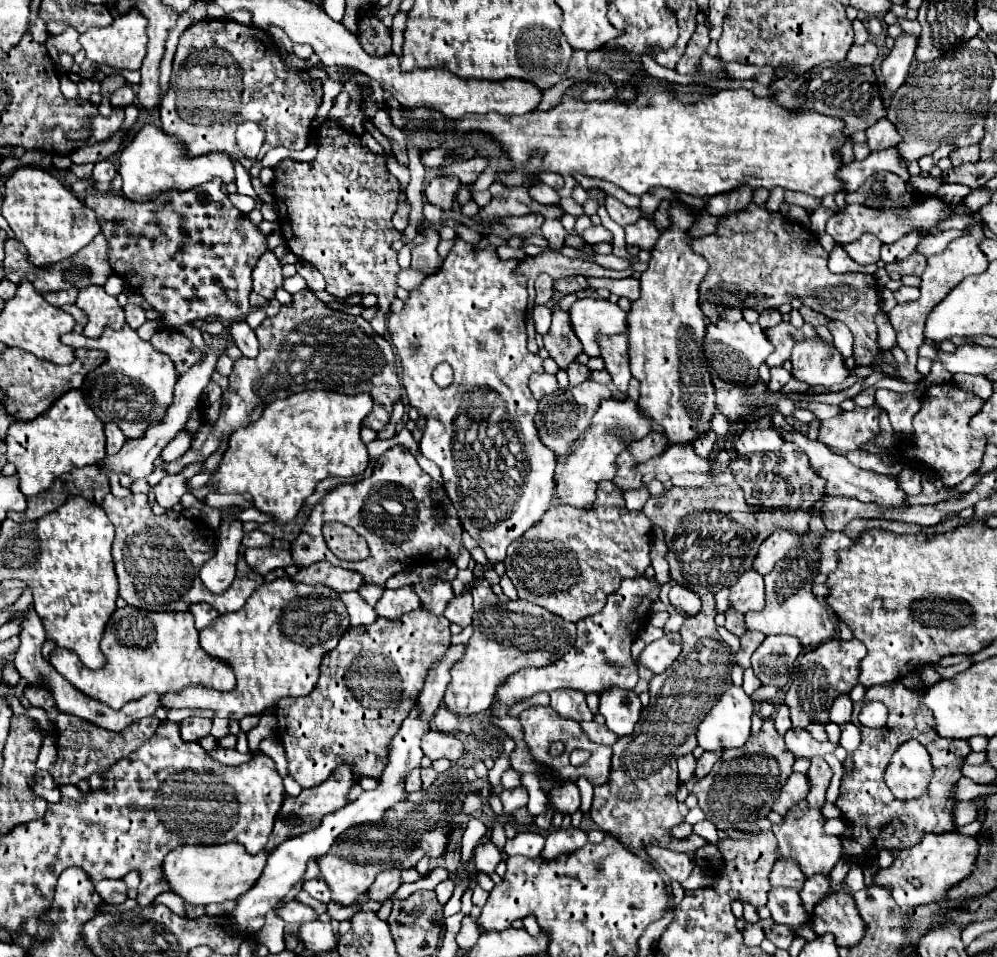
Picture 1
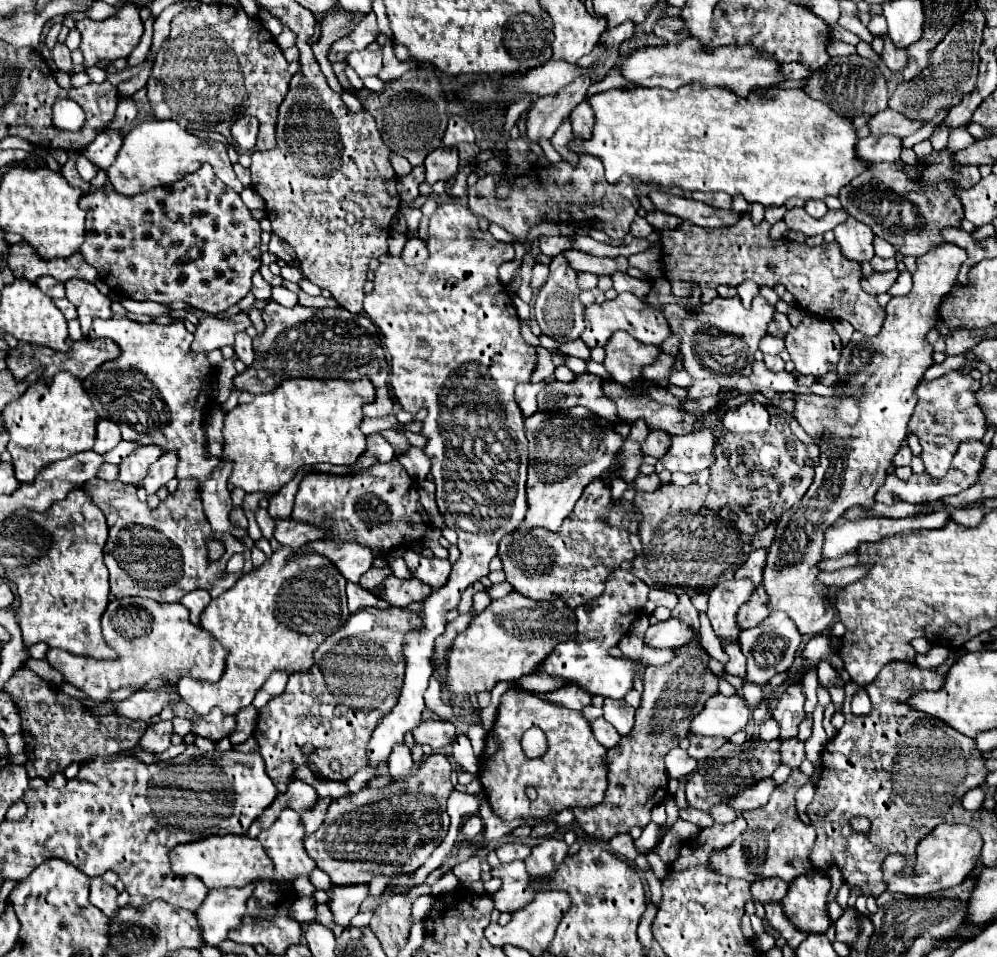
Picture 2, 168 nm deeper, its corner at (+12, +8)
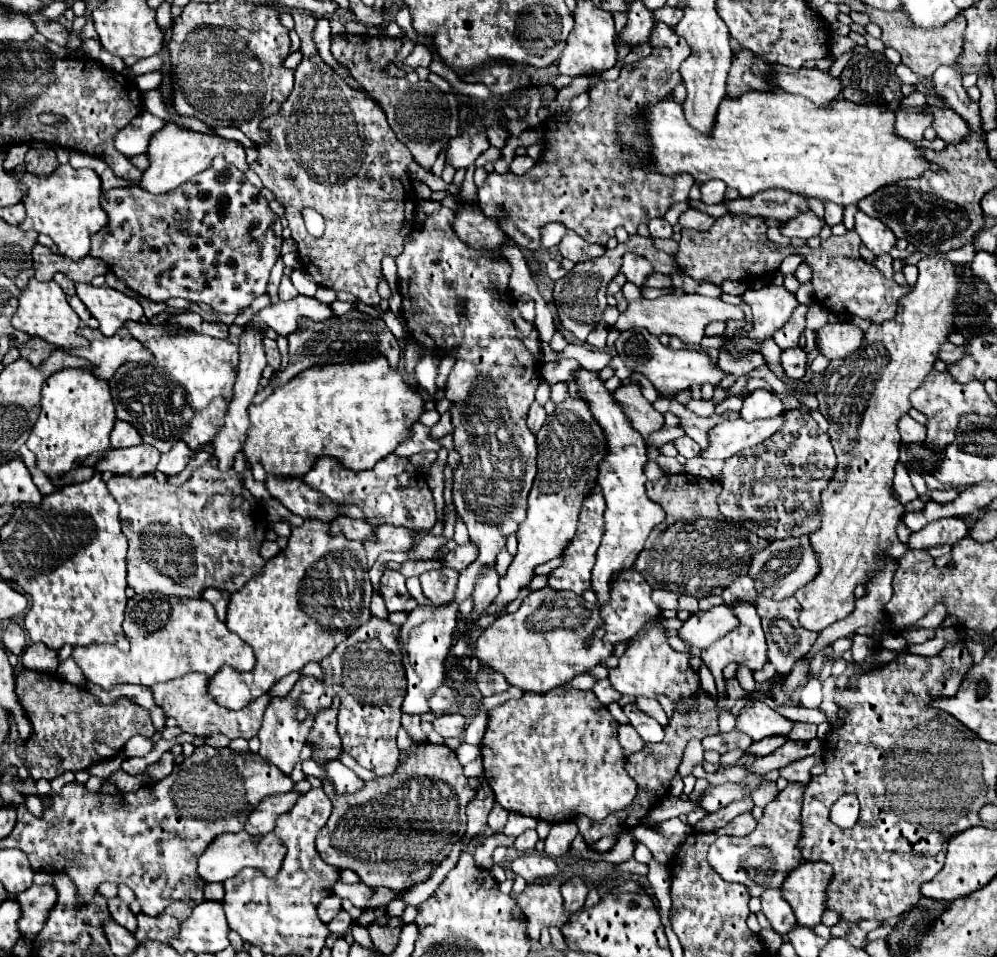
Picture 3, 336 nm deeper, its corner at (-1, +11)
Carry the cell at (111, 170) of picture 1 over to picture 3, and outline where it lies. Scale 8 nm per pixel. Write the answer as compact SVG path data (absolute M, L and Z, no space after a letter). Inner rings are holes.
M142 111L122 131L118 131L118 135L116 135L116 149L120 153L124 153L126 157L140 155L148 147L150 135L154 135L154 131L160 131L164 125L166 125L164 119L154 117L148 111Z

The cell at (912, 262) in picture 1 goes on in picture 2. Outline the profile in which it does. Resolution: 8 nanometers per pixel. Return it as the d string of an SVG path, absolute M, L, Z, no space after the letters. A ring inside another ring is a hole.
M941 150L919 160L915 166L907 166L903 162L869 164L869 170L859 174L853 182L849 182L849 186L845 186L845 190L841 190L839 200L853 218L870 226L875 235L891 243L897 252L917 258L943 242L939 234L941 228L959 226L959 220L963 218L961 202L953 188L943 182L943 178L951 178L963 188L969 188L981 176L977 166L953 170L951 152ZM877 222L897 222L897 234L884 229Z

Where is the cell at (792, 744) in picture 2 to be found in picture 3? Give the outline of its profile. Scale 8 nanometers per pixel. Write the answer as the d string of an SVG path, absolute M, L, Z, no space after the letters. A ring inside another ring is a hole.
M818 751L816 755L804 757L804 759L800 759L800 761L794 761L794 763L790 763L790 765L786 765L786 767L774 771L772 775L768 775L768 779L776 783L778 777L784 777L788 783L800 783L800 785L806 787L806 785L810 783L810 779L812 779L810 769L812 769L816 763L822 763L820 751Z

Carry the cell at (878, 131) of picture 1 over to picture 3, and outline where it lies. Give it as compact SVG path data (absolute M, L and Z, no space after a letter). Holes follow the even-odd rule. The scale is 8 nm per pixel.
M932 107L932 117L934 117L932 127L938 131L938 137L942 137L948 145L962 143L970 135L968 123L950 109Z

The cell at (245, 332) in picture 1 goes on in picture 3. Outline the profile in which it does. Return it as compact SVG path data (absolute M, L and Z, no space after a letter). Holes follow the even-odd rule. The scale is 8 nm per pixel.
M264 339L264 347L266 347L266 355L268 355L268 365L274 369L280 369L280 351L274 339Z

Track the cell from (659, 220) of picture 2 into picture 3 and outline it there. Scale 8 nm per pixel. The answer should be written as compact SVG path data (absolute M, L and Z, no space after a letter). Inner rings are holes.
M688 209L686 213L682 213L680 215L680 225L682 227L686 227L686 225L690 225L688 229L694 229L694 231L708 231L712 225L714 225L714 217L710 217L708 213L702 213L702 211L698 211L698 209ZM706 215L706 217L704 217ZM710 219L712 219L712 223L710 223Z

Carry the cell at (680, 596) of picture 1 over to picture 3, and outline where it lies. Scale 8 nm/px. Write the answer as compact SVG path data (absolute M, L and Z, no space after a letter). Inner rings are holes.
M652 591L652 599L660 611L678 607L678 595L674 595L672 591Z

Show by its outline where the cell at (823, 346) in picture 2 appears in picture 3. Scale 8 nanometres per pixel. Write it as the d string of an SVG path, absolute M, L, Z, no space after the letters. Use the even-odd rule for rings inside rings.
M850 321L828 323L818 331L818 345L824 357L844 359L846 355L854 353L864 339L864 331L852 325Z

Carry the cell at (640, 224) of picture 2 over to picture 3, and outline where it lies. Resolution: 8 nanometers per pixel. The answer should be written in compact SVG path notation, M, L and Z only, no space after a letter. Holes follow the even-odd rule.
M650 219L648 227L652 237L672 237L672 225L666 219Z

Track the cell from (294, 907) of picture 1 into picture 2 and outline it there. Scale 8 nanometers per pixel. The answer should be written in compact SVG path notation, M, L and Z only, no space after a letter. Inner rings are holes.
M299 896L289 904L289 916L299 924L309 924L315 920L315 900L309 896Z

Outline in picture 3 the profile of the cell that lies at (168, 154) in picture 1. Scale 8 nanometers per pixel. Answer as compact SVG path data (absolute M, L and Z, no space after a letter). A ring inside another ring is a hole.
M166 123L166 127L162 131L158 131L150 145L148 145L148 155L150 155L150 167L144 171L144 177L140 181L140 187L150 191L150 193L168 193L176 187L180 187L182 183L190 181L194 175L198 175L200 171L208 169L212 159L224 153L226 161L236 165L240 171L248 171L248 163L246 163L246 153L242 143L232 141L232 139L222 139L218 135L208 135L208 133L198 133L198 131L188 131L188 129L180 129L174 123Z

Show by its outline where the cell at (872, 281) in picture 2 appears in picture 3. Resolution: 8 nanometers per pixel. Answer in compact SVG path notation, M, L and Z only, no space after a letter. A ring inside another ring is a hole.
M886 253L886 255L878 255L878 257L874 257L874 261L872 261L872 265L877 269L880 269L880 273L884 275L884 277L888 277L888 279L892 279L892 275L894 275L894 269L892 269L892 255L890 253Z

